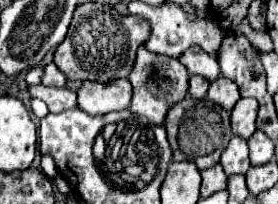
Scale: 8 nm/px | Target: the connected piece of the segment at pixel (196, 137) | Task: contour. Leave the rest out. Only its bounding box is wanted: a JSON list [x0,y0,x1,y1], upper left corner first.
[166,96,230,170]

